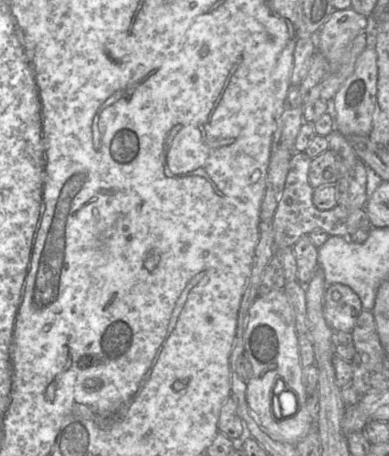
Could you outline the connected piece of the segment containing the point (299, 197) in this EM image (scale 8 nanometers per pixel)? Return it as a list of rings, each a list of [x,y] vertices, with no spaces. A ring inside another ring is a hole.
[[[295,151],[290,160],[285,185],[272,219],[275,250],[276,248],[293,247],[302,236],[308,235],[315,229],[322,229],[329,236],[350,237],[359,229],[372,228],[365,207],[349,209],[339,204],[330,210],[319,210],[315,207],[314,189],[309,184],[311,160],[304,151]]]

